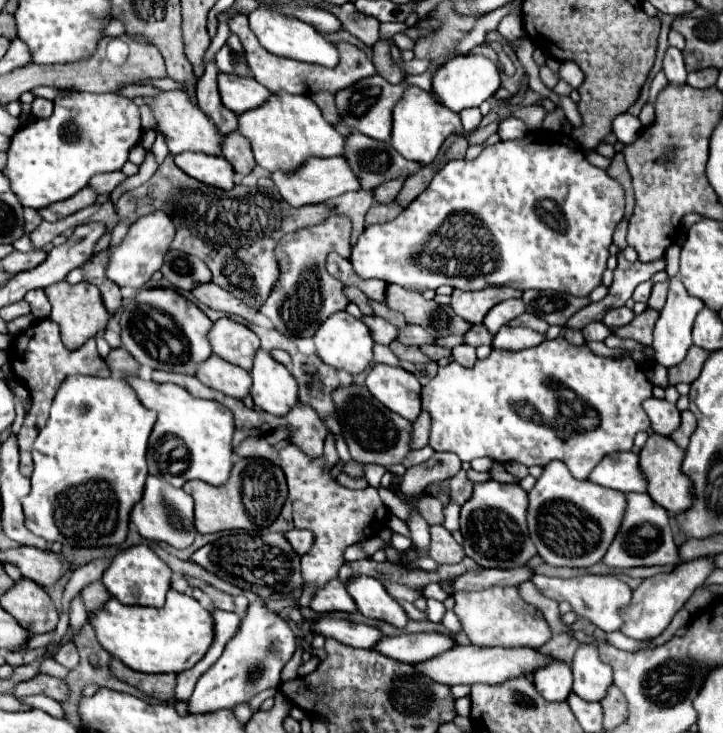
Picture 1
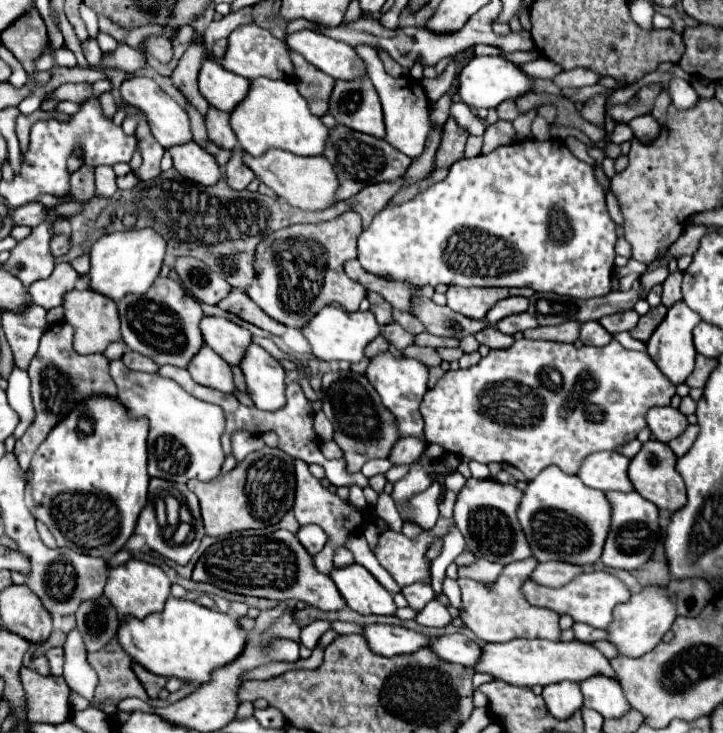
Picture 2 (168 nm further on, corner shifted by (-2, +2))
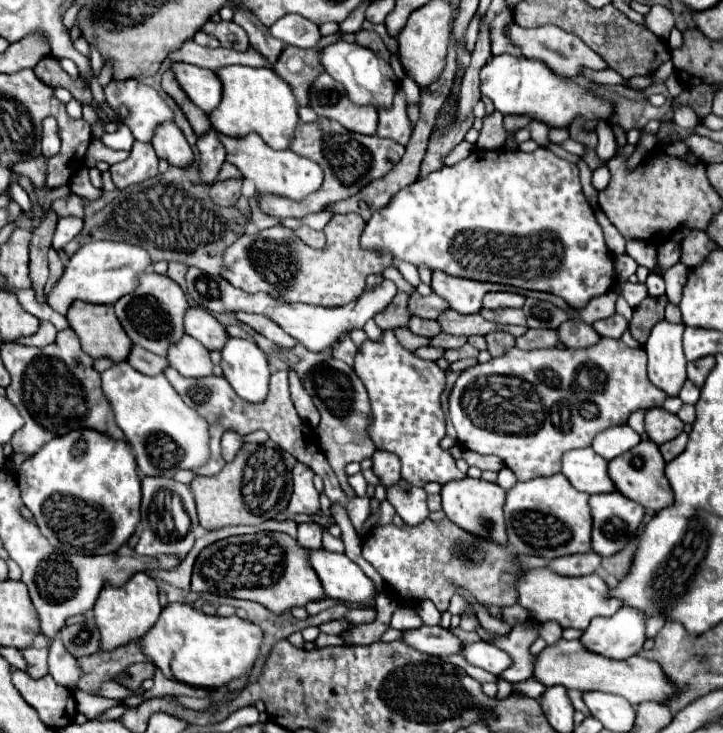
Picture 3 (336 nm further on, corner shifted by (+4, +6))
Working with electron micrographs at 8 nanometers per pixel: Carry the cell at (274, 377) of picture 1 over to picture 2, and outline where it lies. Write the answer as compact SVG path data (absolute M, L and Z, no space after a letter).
M250 345L240 369L244 371L248 395L264 411L278 411L286 405L286 371L262 347Z

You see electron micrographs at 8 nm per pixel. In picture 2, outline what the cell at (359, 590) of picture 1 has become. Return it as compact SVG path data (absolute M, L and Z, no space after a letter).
M352 563L330 573L346 605L360 615L396 615L398 607L392 601L392 593L386 591L370 571Z

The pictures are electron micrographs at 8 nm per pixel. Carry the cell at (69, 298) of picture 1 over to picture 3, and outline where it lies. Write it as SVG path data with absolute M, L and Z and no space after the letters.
M74 301L66 317L68 317L70 327L80 337L84 353L88 353L92 359L110 357L112 363L118 363L118 361L126 361L126 357L130 355L132 341L126 337L126 331L122 329L122 325L118 325L118 317L114 315L112 305L90 305L90 303Z

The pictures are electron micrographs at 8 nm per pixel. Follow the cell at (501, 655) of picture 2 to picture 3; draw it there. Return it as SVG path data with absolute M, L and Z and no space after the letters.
M560 639L558 643L546 647L536 657L534 677L540 683L544 683L546 687L562 685L566 689L578 689L578 691L612 693L612 695L624 697L632 705L638 705L644 701L664 703L666 699L670 699L672 695L678 693L678 689L664 675L662 667L652 659L634 655L628 661L612 661L612 659L606 659L602 655L586 651L580 641L566 641L566 639Z

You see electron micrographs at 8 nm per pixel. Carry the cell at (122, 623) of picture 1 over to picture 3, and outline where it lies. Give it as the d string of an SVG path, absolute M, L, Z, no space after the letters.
M170 603L162 609L156 625L140 639L144 655L168 677L194 687L220 689L230 681L246 677L262 647L264 633L258 625L232 617L212 617L184 603Z

